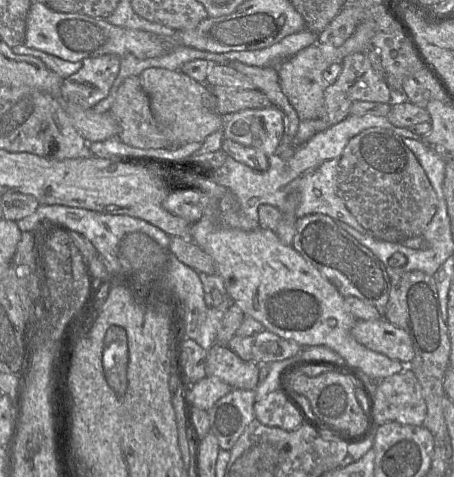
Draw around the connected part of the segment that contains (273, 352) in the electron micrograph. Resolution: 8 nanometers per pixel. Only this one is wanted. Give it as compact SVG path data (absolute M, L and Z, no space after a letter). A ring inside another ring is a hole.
M267 329L252 336L234 335L227 346L241 359L258 365L291 358L302 348L295 341L286 340Z

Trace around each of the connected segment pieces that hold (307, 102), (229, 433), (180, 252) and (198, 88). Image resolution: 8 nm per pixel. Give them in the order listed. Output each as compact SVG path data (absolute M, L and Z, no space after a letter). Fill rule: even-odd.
M364 19L358 24L353 34L339 47L316 43L299 51L296 55L278 65L279 80L282 92L286 95L299 119L325 119L324 92L327 87L323 78L324 71L332 64L342 64L345 57L356 52L365 52L372 47L372 38L376 34L376 23L373 19Z
M231 389L207 410L210 420L210 432L218 440L219 447L230 451L246 427L255 419L254 414L255 390Z
M170 236L170 249L181 262L197 273L208 275L216 273L211 256L194 243L191 238L183 239L178 236Z
M148 68L139 77L142 89L149 97L150 108L157 126L170 145L168 149L176 149L193 142L203 143L209 135L223 129L225 116L218 113L217 99L206 83L199 83L182 71L163 68Z

